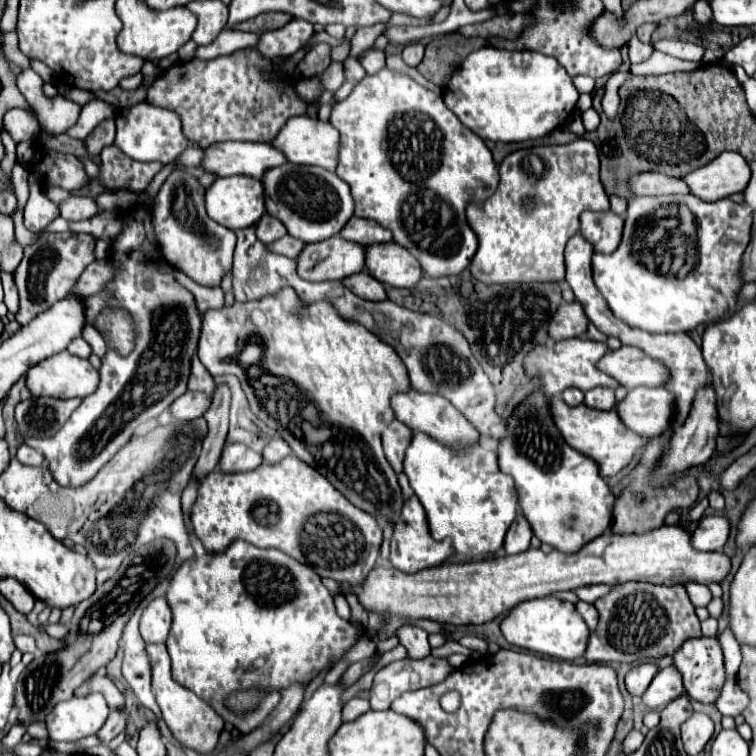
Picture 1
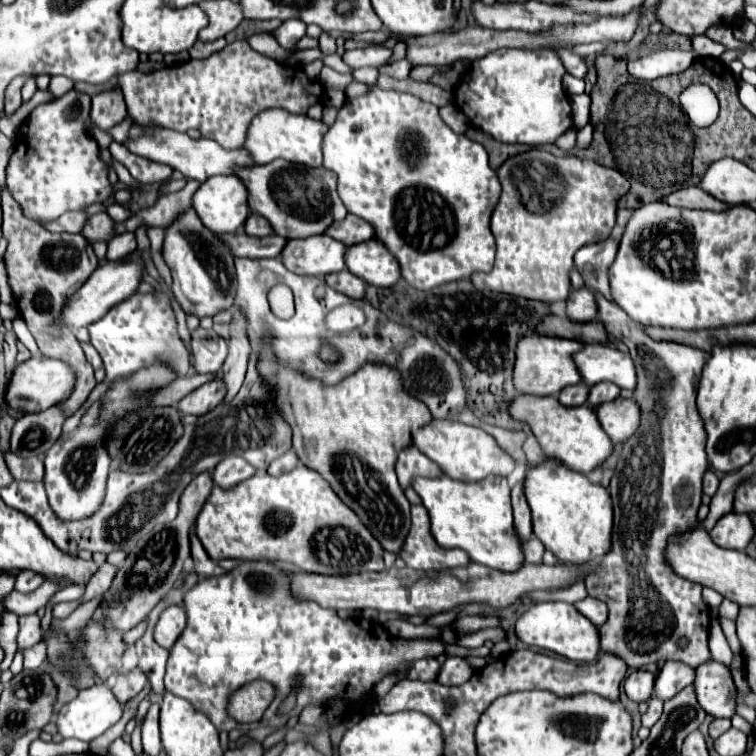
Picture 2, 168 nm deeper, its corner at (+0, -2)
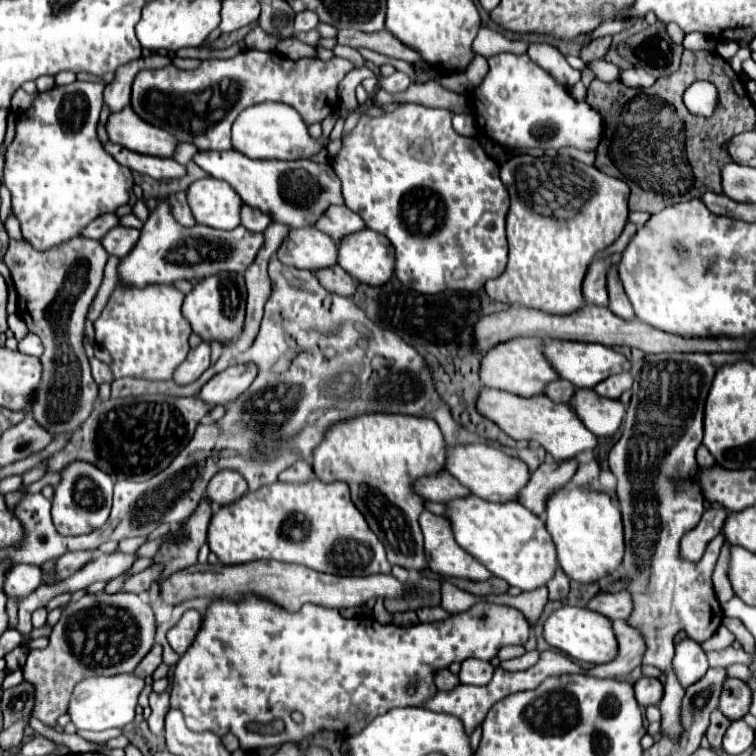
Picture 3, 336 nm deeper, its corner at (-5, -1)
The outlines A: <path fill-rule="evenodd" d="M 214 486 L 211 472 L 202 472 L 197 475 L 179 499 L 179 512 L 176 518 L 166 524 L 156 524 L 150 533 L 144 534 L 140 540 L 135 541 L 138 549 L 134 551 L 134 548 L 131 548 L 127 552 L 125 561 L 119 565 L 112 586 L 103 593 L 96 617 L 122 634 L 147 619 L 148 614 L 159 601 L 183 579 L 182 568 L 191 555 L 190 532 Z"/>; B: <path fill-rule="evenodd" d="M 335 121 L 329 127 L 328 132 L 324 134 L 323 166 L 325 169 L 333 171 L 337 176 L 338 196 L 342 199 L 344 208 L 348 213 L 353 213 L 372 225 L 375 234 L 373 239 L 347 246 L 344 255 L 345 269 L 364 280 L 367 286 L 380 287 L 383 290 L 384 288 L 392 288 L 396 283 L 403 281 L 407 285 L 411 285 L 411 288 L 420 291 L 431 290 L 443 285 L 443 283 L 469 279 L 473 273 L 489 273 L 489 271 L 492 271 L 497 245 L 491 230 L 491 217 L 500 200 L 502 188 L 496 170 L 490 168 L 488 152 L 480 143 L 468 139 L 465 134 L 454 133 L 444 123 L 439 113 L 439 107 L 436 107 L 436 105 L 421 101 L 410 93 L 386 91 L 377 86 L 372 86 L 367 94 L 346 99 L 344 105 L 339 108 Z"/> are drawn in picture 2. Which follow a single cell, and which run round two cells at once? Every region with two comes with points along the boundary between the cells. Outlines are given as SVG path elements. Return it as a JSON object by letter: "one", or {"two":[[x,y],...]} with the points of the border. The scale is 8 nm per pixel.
{"A":"one","B":{"two":[[375,238],[383,244],[399,264],[400,278],[402,280]]}}

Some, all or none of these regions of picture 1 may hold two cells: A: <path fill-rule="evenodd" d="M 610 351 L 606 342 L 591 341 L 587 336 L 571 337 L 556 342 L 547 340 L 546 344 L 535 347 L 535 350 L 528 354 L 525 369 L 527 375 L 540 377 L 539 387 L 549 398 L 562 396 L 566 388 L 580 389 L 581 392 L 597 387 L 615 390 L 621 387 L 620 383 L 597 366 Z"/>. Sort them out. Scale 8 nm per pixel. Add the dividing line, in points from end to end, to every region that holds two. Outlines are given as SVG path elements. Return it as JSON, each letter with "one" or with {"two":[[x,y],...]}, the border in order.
{"A":"one"}

